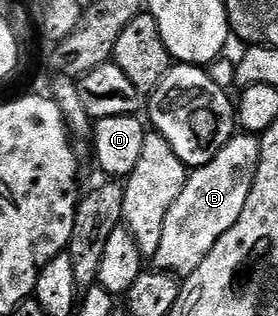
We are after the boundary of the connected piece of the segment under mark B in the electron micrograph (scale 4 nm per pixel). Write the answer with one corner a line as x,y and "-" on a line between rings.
234,134
211,162
190,171
179,198
175,198
175,206
167,210
163,239
151,258
154,269
184,278
200,266
207,254
211,254
215,242
239,222
239,214
243,214
243,206
247,206
247,194
251,194
260,153
261,142
256,135

